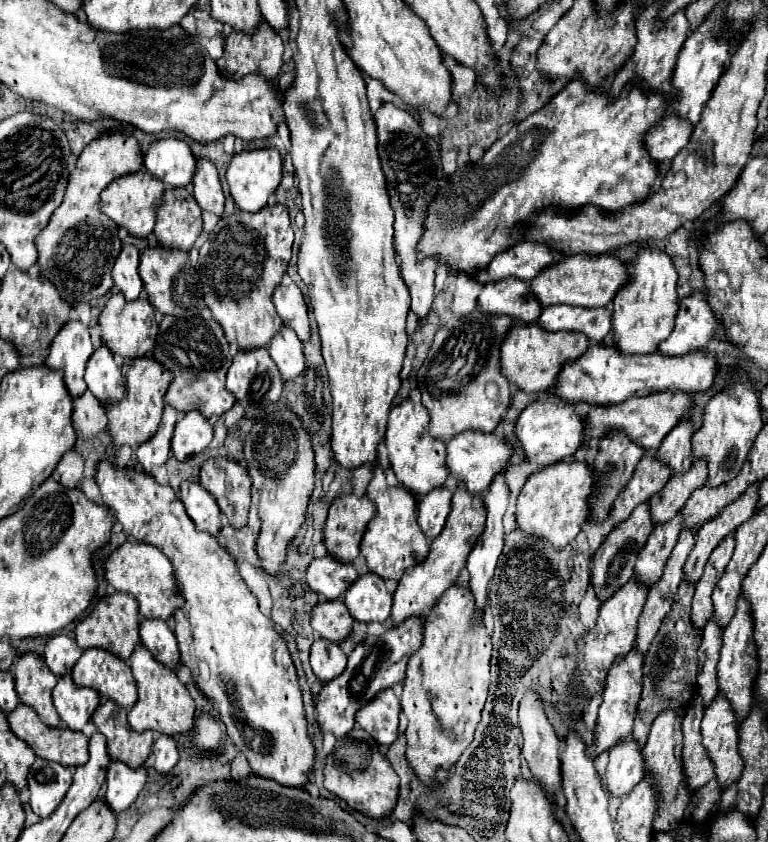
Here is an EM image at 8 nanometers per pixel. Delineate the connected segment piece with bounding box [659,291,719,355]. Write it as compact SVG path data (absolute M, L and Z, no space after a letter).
M693 293L681 301L675 317L675 327L669 339L659 345L659 351L663 355L685 355L705 349L707 343L713 339L717 327L719 321L711 313L705 293Z

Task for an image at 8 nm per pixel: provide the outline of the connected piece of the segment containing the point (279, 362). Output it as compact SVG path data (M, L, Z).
M281 327L279 333L273 335L273 339L269 343L269 355L275 361L279 373L285 381L297 377L305 369L303 343L287 327Z

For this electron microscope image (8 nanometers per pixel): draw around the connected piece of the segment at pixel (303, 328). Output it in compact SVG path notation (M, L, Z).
M291 283L291 285L279 285L273 291L273 303L275 309L283 321L283 325L291 327L301 341L307 341L309 337L309 317L307 317L307 305L301 295L301 289Z

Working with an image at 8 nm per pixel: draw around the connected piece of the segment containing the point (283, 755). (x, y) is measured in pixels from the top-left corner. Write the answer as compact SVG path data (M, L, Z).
M103 459L97 465L95 483L103 503L115 511L115 519L123 525L125 535L131 541L153 545L169 557L185 599L183 607L179 607L173 615L181 663L191 669L199 691L221 713L227 735L247 757L251 773L263 779L273 779L285 787L305 789L315 763L315 747L307 735L307 719L297 673L283 637L273 629L273 621L259 611L257 599L241 579L233 557L219 547L215 537L197 531L193 521L187 517L179 495L169 485L159 485L151 475L137 471L135 467L121 469L109 459Z

